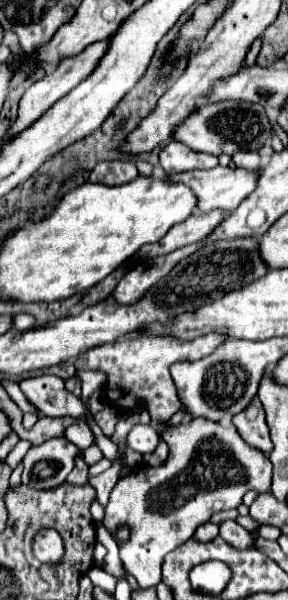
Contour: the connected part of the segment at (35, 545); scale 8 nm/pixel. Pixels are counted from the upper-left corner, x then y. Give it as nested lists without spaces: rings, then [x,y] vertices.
[[[40,530],[38,534],[34,534],[32,540],[32,552],[34,556],[40,558],[40,562],[46,564],[58,564],[64,556],[64,542],[62,536],[56,530]]]

